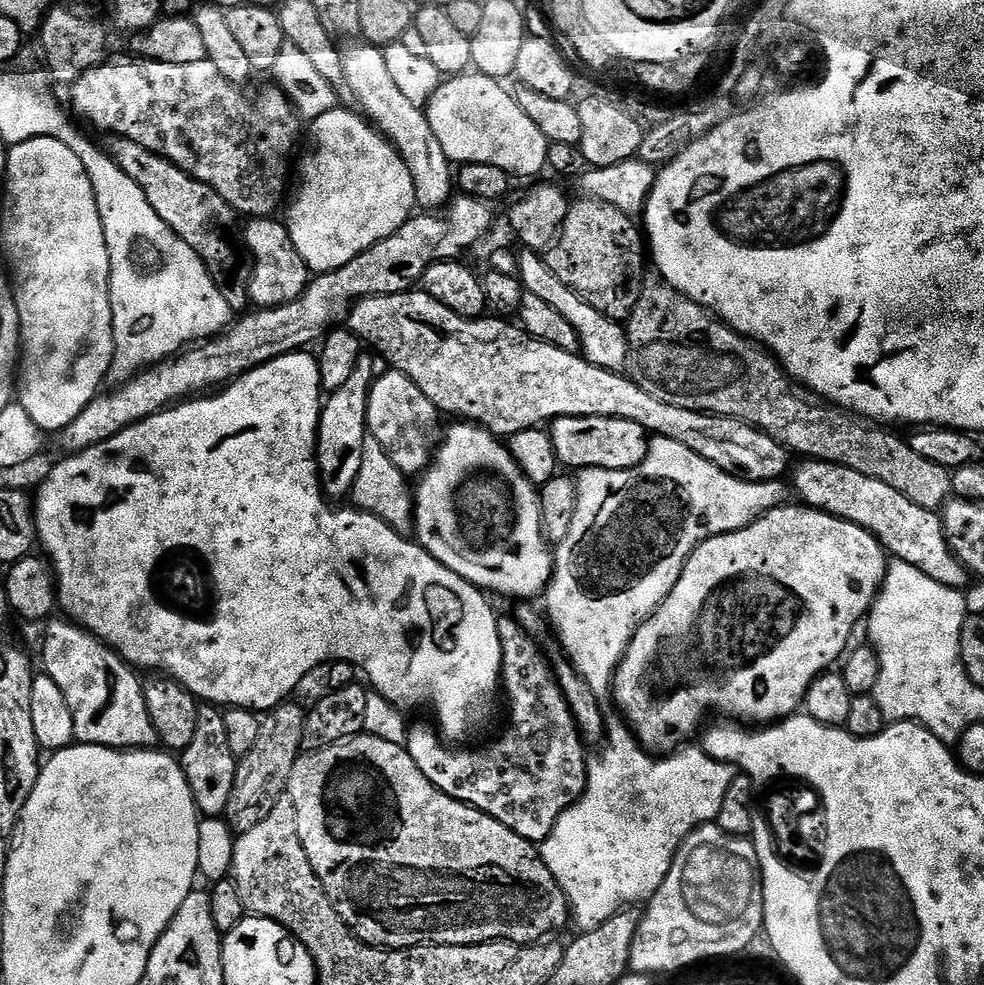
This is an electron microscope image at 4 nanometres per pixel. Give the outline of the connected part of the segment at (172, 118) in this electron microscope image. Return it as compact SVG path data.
M135 55L105 59L93 68L87 68L71 85L71 111L93 124L100 132L124 136L138 142L146 150L166 158L198 182L210 186L233 210L244 218L268 218L280 208L284 191L288 188L288 171L293 171L292 151L296 139L301 139L302 117L292 100L278 86L260 88L256 97L247 96L244 90L222 76L214 62L158 62Z

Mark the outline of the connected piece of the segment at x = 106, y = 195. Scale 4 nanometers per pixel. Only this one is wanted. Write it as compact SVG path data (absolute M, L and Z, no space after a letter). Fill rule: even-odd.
M86 144L79 147L82 166L88 169L88 177L96 195L98 214L102 222L102 230L108 247L110 258L110 302L112 303L112 333L114 334L114 354L112 355L113 377L131 378L137 372L165 360L167 356L175 356L185 348L205 340L219 336L233 323L234 313L226 298L220 293L220 287L212 280L208 268L198 258L198 254L158 214L154 214L154 206L146 202L146 194L129 176L117 166L116 161L107 151L96 152L95 148Z

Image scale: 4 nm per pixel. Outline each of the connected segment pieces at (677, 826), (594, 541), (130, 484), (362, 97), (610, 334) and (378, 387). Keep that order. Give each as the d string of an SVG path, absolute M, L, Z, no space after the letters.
M612 710L604 717L604 727L606 735L603 737L602 745L604 749L600 752L600 764L593 763L588 774L588 785L584 792L580 795L580 799L575 801L567 808L562 815L556 820L556 825L551 834L545 838L544 843L539 845L540 856L546 862L546 866L550 870L550 874L554 874L556 884L562 886L562 890L566 894L570 905L570 920L573 925L577 924L580 932L589 932L598 926L602 926L602 922L606 922L611 916L622 911L623 908L639 905L641 902L647 902L652 895L662 886L663 880L667 876L667 872L674 862L676 852L682 846L684 840L696 828L702 827L704 824L710 824L718 818L718 810L722 807L722 798L726 798L726 790L730 786L730 782L734 782L734 778L738 772L731 764L723 764L721 760L710 758L704 753L703 747L688 748L689 746L681 746L675 752L667 754L653 754L647 752L639 740L636 738L635 732L628 726L628 721L624 719L619 711Z
M652 436L648 441L648 452L644 455L644 460L633 468L626 470L606 470L605 468L581 468L576 481L576 509L574 510L574 522L570 522L570 534L566 534L563 540L554 548L554 567L552 579L548 581L546 597L548 596L548 612L552 615L552 624L556 627L556 632L560 635L562 643L568 647L567 659L571 660L576 667L576 672L590 686L597 700L601 702L611 701L614 693L612 681L616 678L616 667L620 665L620 660L626 654L628 647L632 645L632 639L637 630L640 629L642 621L648 619L656 607L661 604L674 590L678 578L684 569L684 563L688 561L689 554L702 542L706 542L711 536L721 536L727 532L737 532L743 528L750 527L759 516L771 508L781 507L784 500L790 496L790 488L787 483L780 480L739 480L738 477L724 472L718 466L706 462L694 450L686 450L682 442L674 442L665 436Z
M301 350L291 352L285 356L274 358L254 370L245 372L242 376L237 376L223 390L215 394L205 395L203 398L192 398L187 402L177 403L169 406L162 412L157 412L154 416L147 416L144 420L139 420L137 424L131 424L126 430L119 432L114 438L110 438L101 444L95 444L93 448L87 448L81 452L73 452L65 455L61 464L56 464L52 468L52 473L44 480L44 485L40 488L40 493L34 496L34 515L36 517L36 535L39 547L43 555L50 561L51 571L54 573L56 581L56 594L59 607L64 608L63 615L67 619L77 623L82 628L87 628L92 635L103 640L112 651L119 654L125 662L131 664L133 669L153 668L153 673L163 674L165 677L177 680L187 692L191 692L197 700L207 702L213 706L227 706L228 708L247 708L250 712L263 714L272 708L277 708L279 704L285 703L288 696L319 664L327 665L329 662L337 660L349 660L361 673L368 675L367 683L379 695L386 697L395 708L407 710L407 708L429 708L436 715L435 723L438 731L445 741L460 742L463 736L468 736L479 724L484 724L488 720L488 712L496 708L495 692L501 687L500 668L502 667L502 646L498 638L498 612L488 605L489 597L481 589L474 587L470 582L466 582L454 570L446 570L442 562L435 560L430 553L421 548L419 543L413 542L407 535L395 532L382 518L378 518L369 512L362 512L355 506L348 508L331 508L329 497L324 495L323 488L320 487L320 472L316 468L316 427L320 424L320 410L322 407L322 385L320 382L320 361L315 355L311 356L311 351Z
M367 42L349 44L352 45L343 49L344 69L346 80L354 90L359 107L375 127L392 141L392 145L406 162L410 178L414 178L417 205L424 210L443 209L454 196L454 165L448 159L446 150L442 150L442 145L438 143L427 111L414 106L414 102L409 102L398 91L398 85L388 73L386 58L381 49Z
M524 250L519 253L519 257L520 275L518 279L522 287L524 287L524 291L535 294L538 298L542 298L542 302L547 302L548 305L554 306L554 310L558 310L558 314L562 314L562 318L566 318L566 322L570 322L570 326L574 326L574 334L578 334L580 352L584 359L594 366L602 366L611 372L620 372L628 362L627 327L621 321L594 310L594 306L590 306L590 302L586 302L577 292L570 290L570 286L566 286L566 282L562 282L562 278L558 278L558 274L554 274L554 270L550 270L550 266L542 259L541 253Z
M395 370L387 371L381 371L372 382L368 403L368 434L388 455L395 471L403 472L405 477L416 478L432 463L432 457L436 454L442 439L442 427L440 428L442 416L434 406L434 402L430 402L430 398L426 398L426 394L422 394L422 390L418 390L418 386L409 376Z

